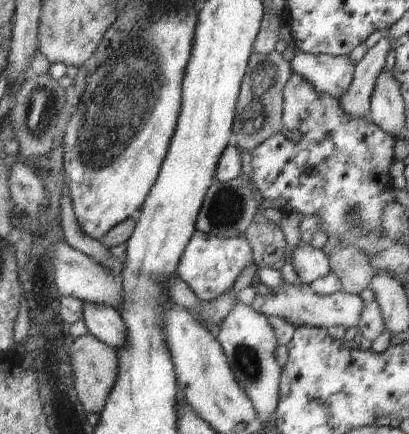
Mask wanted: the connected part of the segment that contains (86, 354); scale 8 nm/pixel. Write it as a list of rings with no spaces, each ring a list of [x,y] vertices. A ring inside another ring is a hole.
[[[88,332],[73,339],[71,347],[65,351],[65,355],[67,363],[75,372],[75,385],[81,403],[88,412],[100,414],[105,409],[107,399],[110,398],[115,383],[118,382],[118,351]]]

